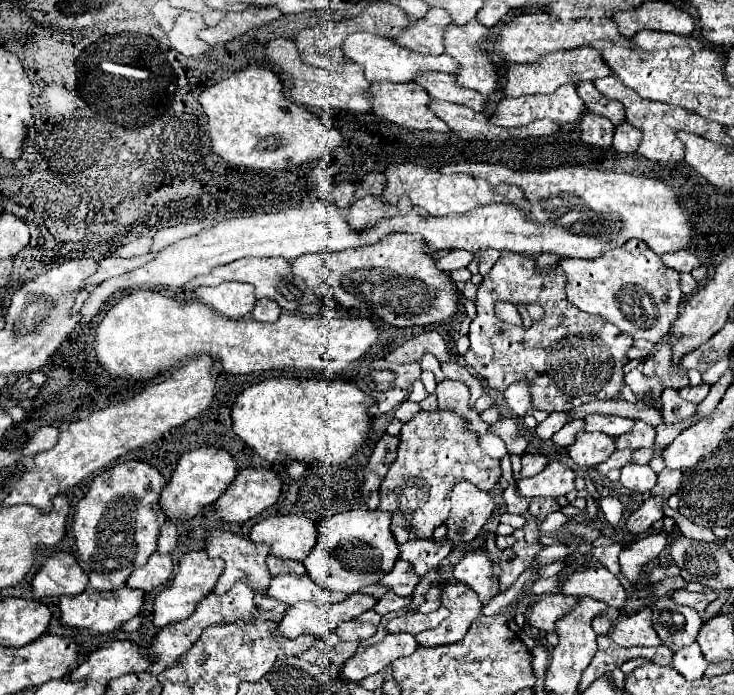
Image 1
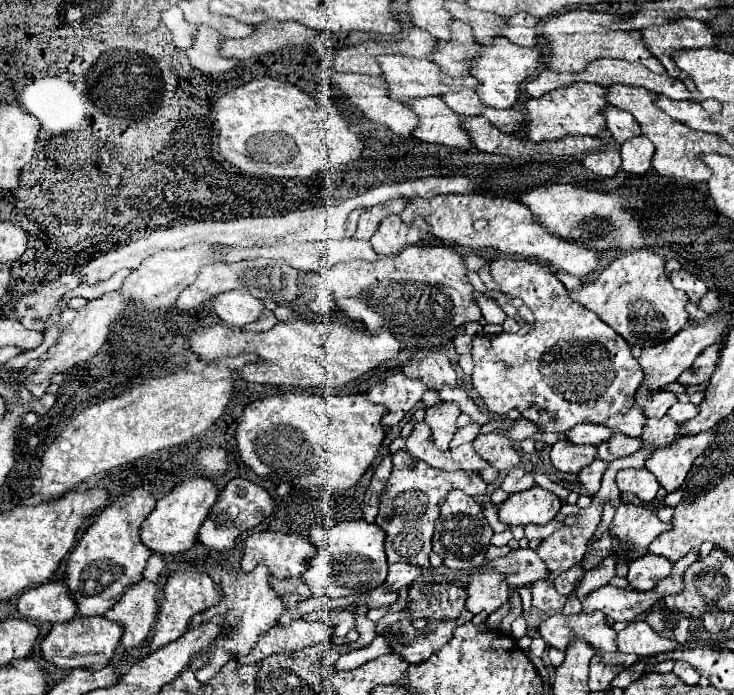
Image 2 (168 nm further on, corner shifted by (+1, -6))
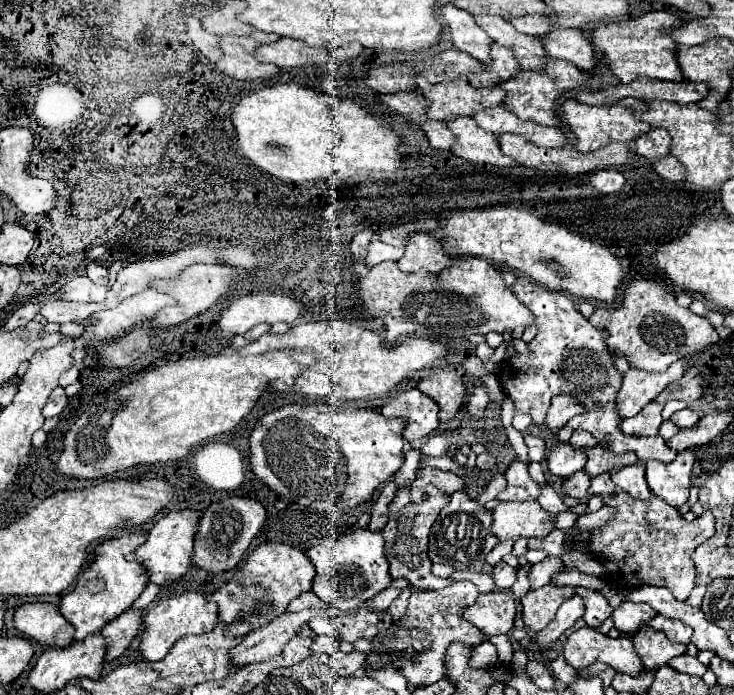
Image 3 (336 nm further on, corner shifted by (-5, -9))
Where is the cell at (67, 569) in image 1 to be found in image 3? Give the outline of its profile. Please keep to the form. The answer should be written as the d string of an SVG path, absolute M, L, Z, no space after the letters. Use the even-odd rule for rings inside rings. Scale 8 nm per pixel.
M26 603L14 613L14 627L44 647L68 647L72 643L72 625L60 617L52 603Z

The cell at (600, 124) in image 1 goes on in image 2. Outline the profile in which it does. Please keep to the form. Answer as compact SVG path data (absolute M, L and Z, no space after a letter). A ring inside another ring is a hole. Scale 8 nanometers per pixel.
M606 148L600 152L590 152L584 156L584 166L598 176L610 178L620 168L620 152L618 152L618 148Z

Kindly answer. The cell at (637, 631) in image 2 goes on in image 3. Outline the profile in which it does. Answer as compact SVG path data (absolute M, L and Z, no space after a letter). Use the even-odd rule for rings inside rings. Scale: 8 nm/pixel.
M644 625L644 629L638 629L632 637L632 643L640 653L642 663L648 671L658 671L670 659L686 653L684 643L670 641L664 633L652 629L650 625Z

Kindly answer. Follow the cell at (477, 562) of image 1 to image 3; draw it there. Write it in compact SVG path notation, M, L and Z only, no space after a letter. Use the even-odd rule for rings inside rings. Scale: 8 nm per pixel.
M484 593L478 595L476 603L464 611L464 619L468 619L474 627L478 627L484 635L502 635L514 627L516 601L508 593Z

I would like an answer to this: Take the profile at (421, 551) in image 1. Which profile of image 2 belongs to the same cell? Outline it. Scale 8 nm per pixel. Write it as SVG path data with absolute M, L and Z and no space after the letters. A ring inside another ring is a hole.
M408 562L390 564L386 586L390 586L390 590L394 590L394 592L400 588L410 588L412 582L416 582L416 578L420 578L424 572L426 570L422 570L420 566L410 566Z

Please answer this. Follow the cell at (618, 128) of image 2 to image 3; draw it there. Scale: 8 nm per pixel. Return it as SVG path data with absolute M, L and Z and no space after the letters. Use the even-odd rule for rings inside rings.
M652 129L640 135L640 139L634 141L634 145L636 145L636 153L650 161L658 161L670 155L670 137L664 129Z

